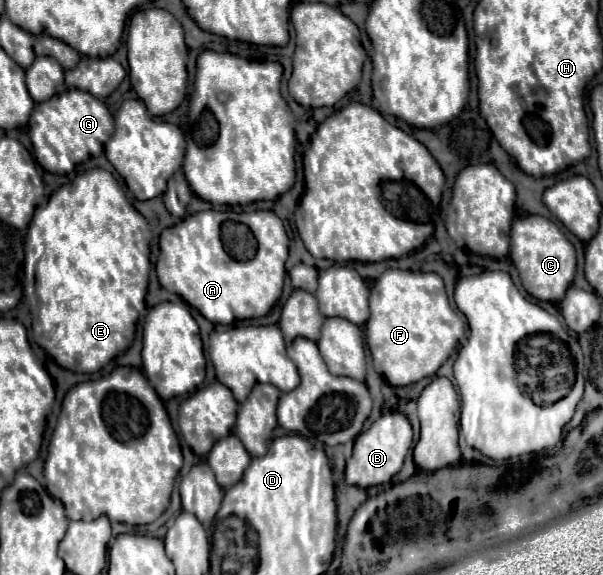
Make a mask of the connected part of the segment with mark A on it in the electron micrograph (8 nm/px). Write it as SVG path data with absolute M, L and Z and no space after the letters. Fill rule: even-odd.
M270 210L243 212L240 218L258 242L254 259L248 261L235 260L222 247L221 225L228 219L236 220L232 212L194 213L174 227L164 229L160 235L160 257L156 261L160 285L180 295L212 323L228 325L236 319L264 317L282 295L286 277L284 263L288 259L288 235L284 223Z

